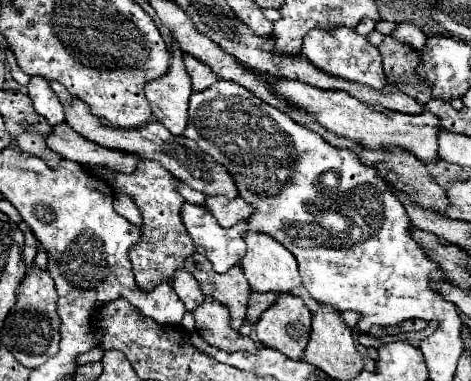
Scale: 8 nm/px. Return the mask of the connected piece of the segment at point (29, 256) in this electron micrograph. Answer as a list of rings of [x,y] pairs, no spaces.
[[[24,222],[20,224],[20,230],[24,232],[24,240],[26,240],[24,250],[22,250],[22,256],[24,256],[26,266],[32,266],[32,264],[34,264],[34,256],[36,256],[36,252],[38,252],[38,248],[36,248],[36,238],[34,238],[34,234],[30,232],[30,228],[28,228]]]

